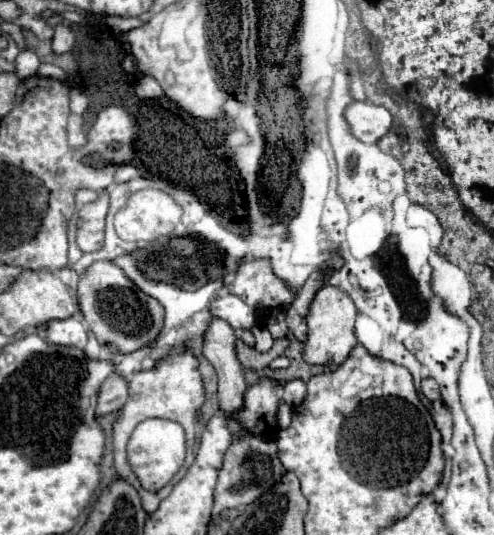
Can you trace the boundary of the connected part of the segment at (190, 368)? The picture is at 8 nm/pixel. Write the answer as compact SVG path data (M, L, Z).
M172 350L166 358L158 360L156 362L156 368L152 370L146 370L146 372L138 372L134 374L134 378L130 380L128 384L128 400L126 404L116 412L116 420L112 424L112 448L114 448L114 468L118 472L118 476L122 478L128 478L128 482L132 482L132 486L136 486L136 490L140 492L142 496L142 506L148 514L152 514L158 504L170 494L172 486L186 474L188 468L182 468L178 472L178 476L168 484L164 486L162 490L158 492L148 492L148 490L142 490L138 478L134 476L128 460L126 460L126 444L128 444L128 438L134 430L136 424L140 424L142 420L146 418L168 418L172 422L178 422L184 430L186 430L186 440L188 440L188 446L194 446L194 426L196 426L196 418L198 418L198 410L204 402L204 388L202 388L202 380L200 380L200 372L198 372L198 360L192 356L192 352L184 352L184 354L178 354L176 350Z

